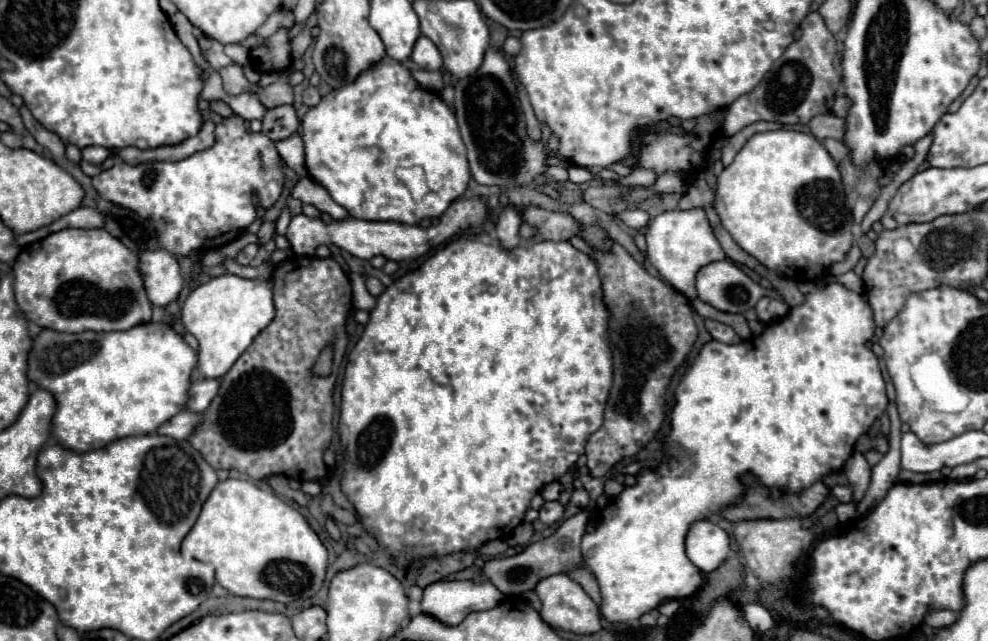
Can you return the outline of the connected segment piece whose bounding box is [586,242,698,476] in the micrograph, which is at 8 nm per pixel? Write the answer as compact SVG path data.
M614 242L610 252L594 252L594 262L602 278L604 302L610 310L608 326L610 326L610 348L614 360L614 384L610 388L610 398L604 412L604 424L586 442L586 458L588 458L590 476L604 476L608 468L612 468L624 456L634 456L660 430L664 422L666 386L676 368L684 362L684 358L692 350L698 332L688 298L682 296L662 278L650 276L620 244Z

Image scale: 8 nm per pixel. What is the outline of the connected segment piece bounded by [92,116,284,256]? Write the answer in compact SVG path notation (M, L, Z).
M240 116L224 118L224 122L216 124L214 134L216 142L212 148L196 152L178 162L146 162L130 166L124 160L120 160L110 170L104 170L102 174L94 176L92 186L102 198L134 210L142 218L148 218L156 226L162 246L176 256L188 256L190 250L198 248L206 250L210 246L212 248L226 246L228 240L236 238L226 234L238 234L256 220L252 192L258 192L258 200L264 208L270 208L280 198L284 188L284 172L274 142L262 132L248 132L244 118Z

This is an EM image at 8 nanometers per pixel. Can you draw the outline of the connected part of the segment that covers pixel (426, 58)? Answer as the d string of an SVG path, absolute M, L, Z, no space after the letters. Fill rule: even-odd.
M426 36L418 38L418 44L414 44L414 52L410 60L424 70L440 70L442 68L442 56L438 56L438 46L432 40L426 40Z

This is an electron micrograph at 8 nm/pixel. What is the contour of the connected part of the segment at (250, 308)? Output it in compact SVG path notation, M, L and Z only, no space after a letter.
M222 274L190 292L182 308L182 322L200 342L198 366L194 370L196 376L222 378L232 368L234 360L238 360L252 340L272 322L276 314L272 288L272 278L250 280L234 274Z

